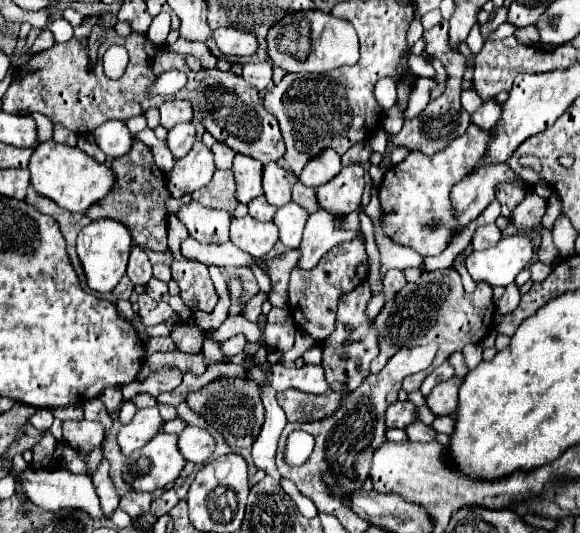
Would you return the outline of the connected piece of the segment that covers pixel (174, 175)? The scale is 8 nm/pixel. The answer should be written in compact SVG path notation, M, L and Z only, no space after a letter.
M197 141L185 157L175 161L175 167L167 177L167 185L173 197L181 197L205 187L211 181L213 173L215 173L213 153L209 147Z

